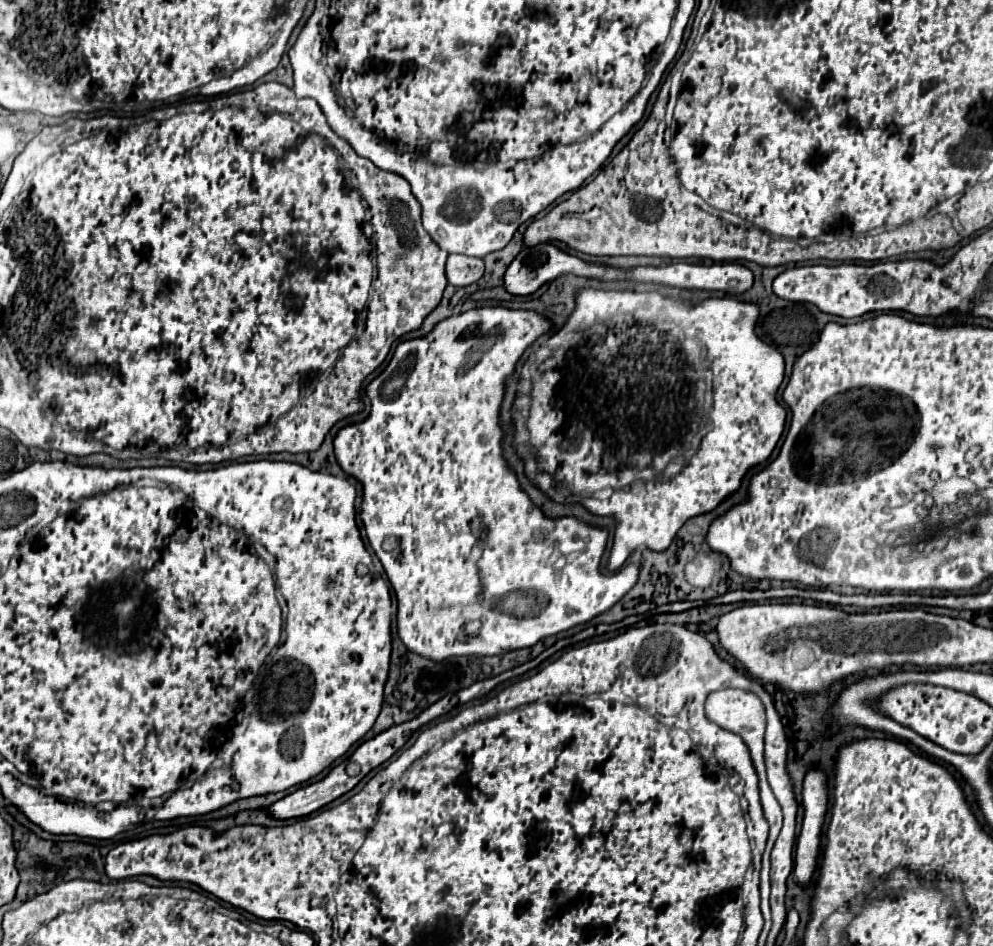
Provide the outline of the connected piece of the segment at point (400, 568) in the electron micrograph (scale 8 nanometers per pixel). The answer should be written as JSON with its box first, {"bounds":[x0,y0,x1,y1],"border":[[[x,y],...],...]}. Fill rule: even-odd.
{"bounds":[335,307,639,661],"border":[[[505,307],[471,309],[463,315],[449,317],[445,321],[441,321],[427,337],[403,341],[397,345],[395,355],[391,357],[387,369],[367,385],[365,393],[371,401],[371,415],[363,423],[343,427],[335,437],[335,457],[341,465],[341,469],[365,485],[361,519],[363,519],[369,543],[371,543],[375,555],[381,559],[383,569],[385,569],[385,573],[387,573],[387,577],[395,589],[395,595],[397,595],[399,637],[407,645],[409,651],[423,655],[423,657],[429,657],[433,661],[443,661],[443,659],[455,657],[455,655],[501,655],[501,653],[507,653],[513,649],[531,647],[543,637],[549,637],[549,635],[567,631],[579,623],[591,621],[595,615],[613,607],[637,583],[639,563],[625,565],[621,571],[611,573],[611,575],[601,575],[599,573],[599,561],[601,561],[601,555],[603,555],[605,545],[607,545],[607,531],[599,529],[599,527],[589,527],[575,517],[561,517],[555,521],[547,519],[542,511],[535,507],[529,501],[529,497],[521,491],[515,472],[508,467],[503,458],[501,442],[504,430],[500,424],[499,407],[503,401],[505,379],[509,375],[513,375],[515,365],[517,365],[521,353],[525,351],[525,347],[529,347],[537,337],[541,337],[549,327],[551,327],[551,323],[535,311],[519,311],[519,309],[513,311],[513,309],[505,309]],[[473,523],[479,523],[479,533],[475,533]],[[487,523],[491,523],[493,537],[485,537],[485,533],[481,533],[481,529],[485,529]],[[391,537],[397,539],[397,545],[393,549],[385,549],[385,543]],[[477,539],[483,541],[483,547],[481,547],[481,555],[477,559],[473,559],[473,547],[475,547]],[[519,589],[545,595],[549,599],[547,607],[543,607],[537,615],[525,615],[525,617],[515,617],[515,615],[507,615],[507,613],[497,611],[497,597],[503,597],[503,595],[507,595],[511,591],[519,591]]]}

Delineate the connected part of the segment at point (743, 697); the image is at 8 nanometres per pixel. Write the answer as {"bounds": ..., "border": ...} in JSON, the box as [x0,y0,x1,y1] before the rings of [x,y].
{"bounds":[705,689,765,761],"border":[[[723,689],[707,697],[705,713],[711,721],[743,737],[753,761],[763,759],[765,707],[755,693],[741,689]]]}

